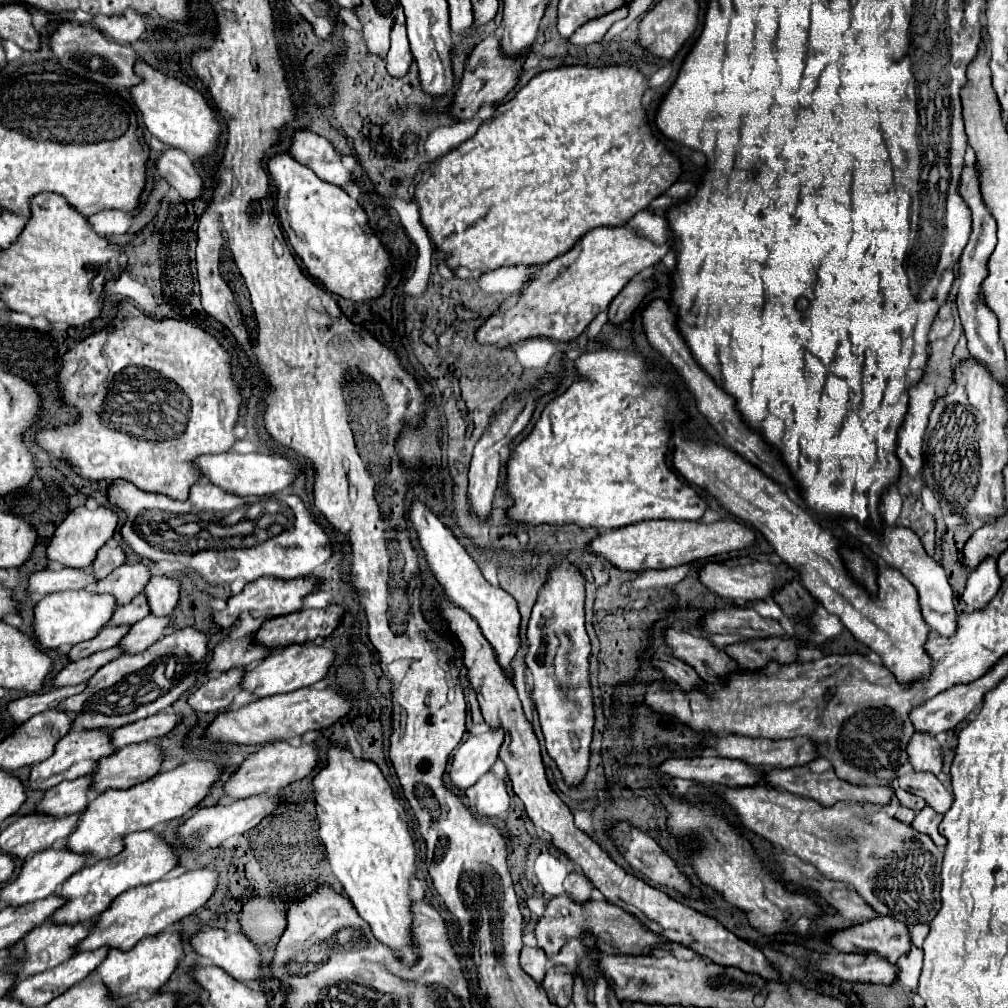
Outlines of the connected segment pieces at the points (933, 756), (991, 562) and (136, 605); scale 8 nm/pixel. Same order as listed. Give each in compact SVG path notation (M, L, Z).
M916 732L908 744L910 764L918 772L940 774L942 770L942 746L928 732Z
M988 558L972 574L968 574L962 600L974 610L984 608L998 594L1000 582L1002 580L996 572L996 560Z
M136 596L130 604L126 606L118 606L110 618L110 626L122 626L122 624L134 624L142 618L146 618L150 612L148 612L148 604L146 604L146 598L142 596Z

